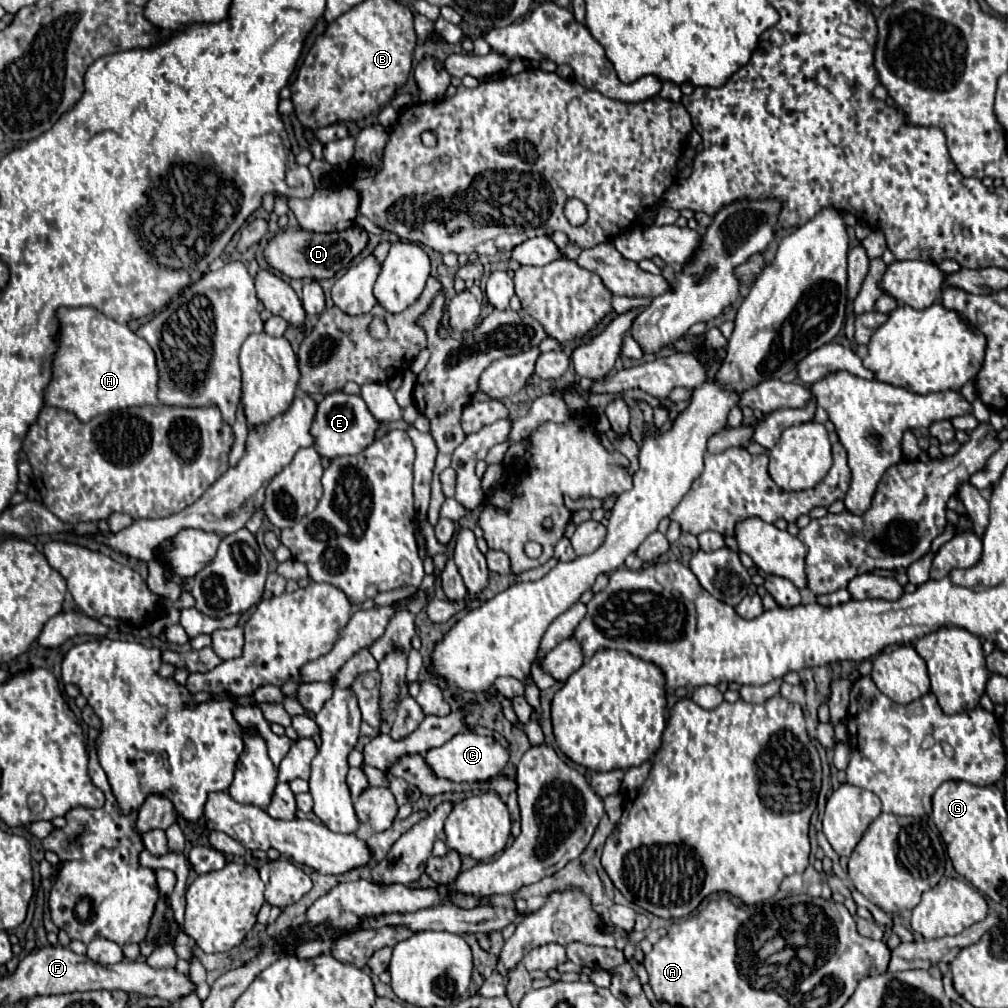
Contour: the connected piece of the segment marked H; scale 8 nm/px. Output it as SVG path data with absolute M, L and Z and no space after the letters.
M94 307L80 309L60 309L60 349L54 359L54 379L46 389L46 405L72 411L80 421L90 421L96 415L142 405L158 405L158 367L156 355L146 339L138 337L128 325L116 323Z

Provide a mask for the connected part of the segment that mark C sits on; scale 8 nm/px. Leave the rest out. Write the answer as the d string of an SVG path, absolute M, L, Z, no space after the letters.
M460 733L454 735L444 747L436 747L424 755L426 763L434 769L438 777L446 777L450 781L484 781L500 775L508 763L508 749L502 747L494 737L484 737L476 733Z

